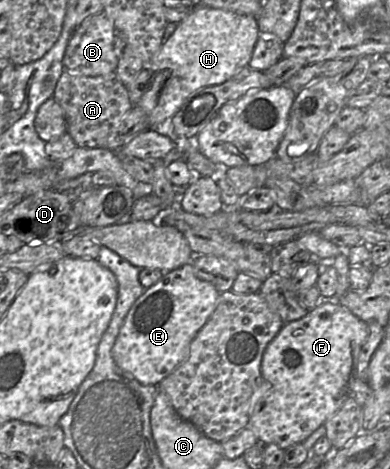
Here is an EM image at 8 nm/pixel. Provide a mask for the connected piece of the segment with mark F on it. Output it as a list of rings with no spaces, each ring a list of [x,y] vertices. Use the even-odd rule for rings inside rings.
[[[323,299],[303,318],[285,323],[264,351],[262,381],[252,399],[249,426],[258,439],[265,444],[275,443],[286,449],[304,442],[323,425],[351,395],[360,352],[368,336],[369,327],[366,322],[337,299]]]

